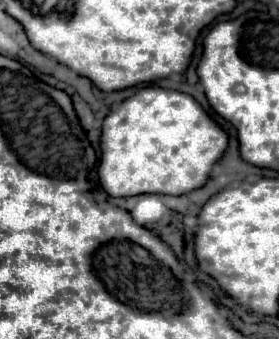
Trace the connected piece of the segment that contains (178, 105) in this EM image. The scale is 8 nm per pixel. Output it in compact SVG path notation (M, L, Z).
M146 86L104 118L100 132L102 160L98 166L98 184L110 196L180 196L206 184L212 166L222 158L226 146L228 134L192 96Z

